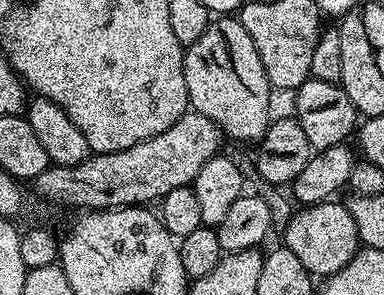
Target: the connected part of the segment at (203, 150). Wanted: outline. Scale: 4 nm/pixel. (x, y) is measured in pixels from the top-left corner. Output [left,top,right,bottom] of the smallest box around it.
[34,111,222,211]

